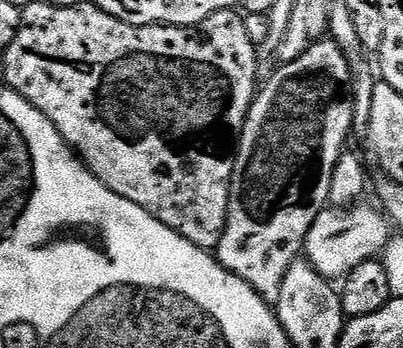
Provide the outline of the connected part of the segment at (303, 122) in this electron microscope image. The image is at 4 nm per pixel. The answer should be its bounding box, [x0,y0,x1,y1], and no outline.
[217,40,353,304]

